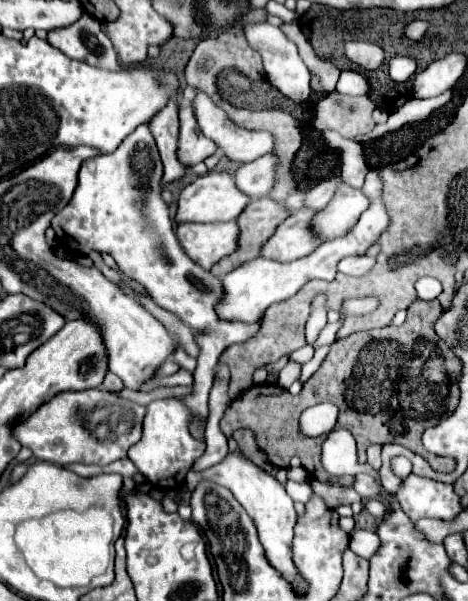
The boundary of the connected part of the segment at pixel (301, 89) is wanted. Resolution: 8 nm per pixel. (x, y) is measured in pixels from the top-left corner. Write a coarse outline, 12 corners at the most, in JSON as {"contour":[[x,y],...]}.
{"contour":[[269,23],[245,25],[269,83],[295,103],[311,99],[297,45]]}

